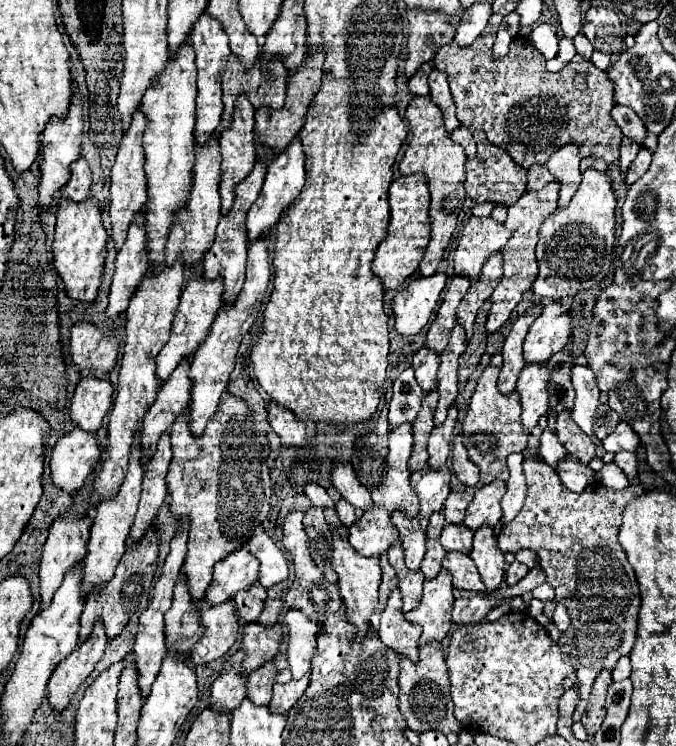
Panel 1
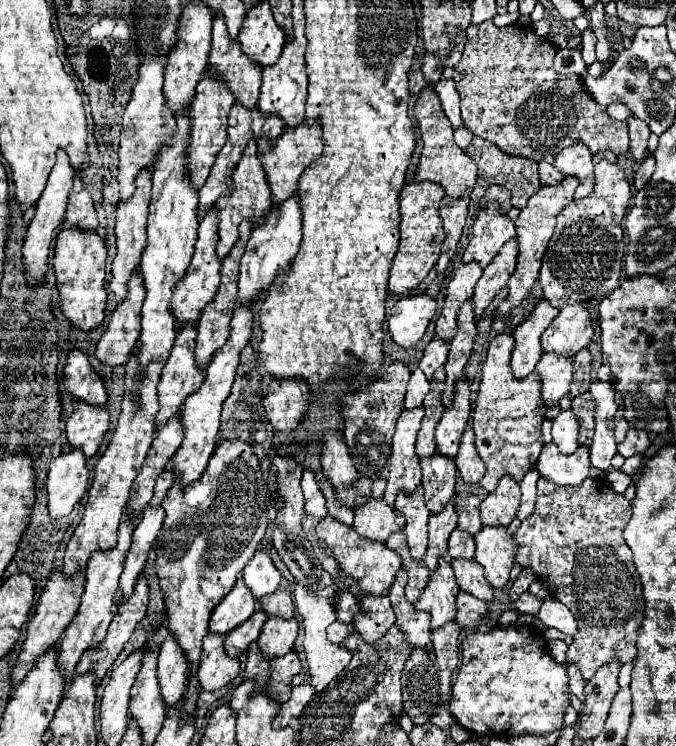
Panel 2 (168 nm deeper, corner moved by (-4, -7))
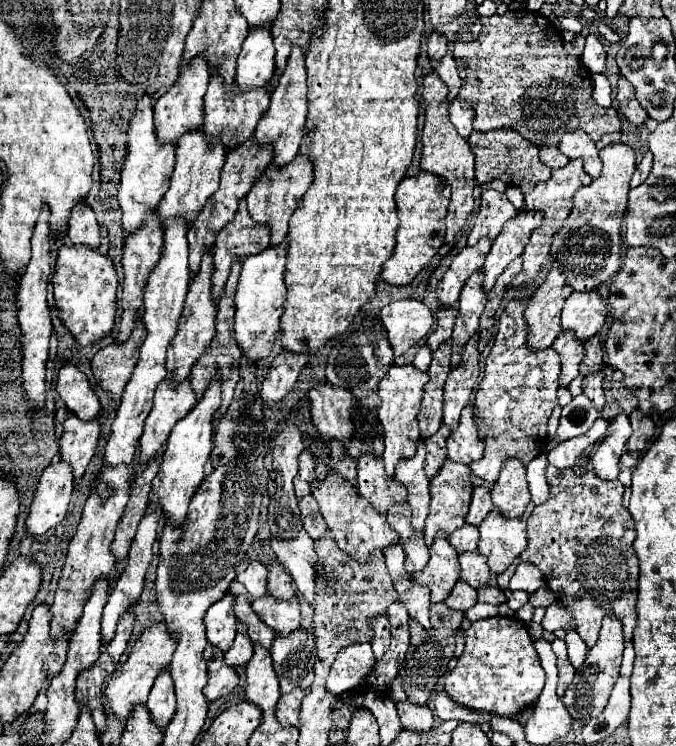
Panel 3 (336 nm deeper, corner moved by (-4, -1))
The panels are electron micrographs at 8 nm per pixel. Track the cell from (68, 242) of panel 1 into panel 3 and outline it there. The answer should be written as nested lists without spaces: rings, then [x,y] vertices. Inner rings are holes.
[[[63,244],[57,250],[57,266],[51,283],[59,318],[79,344],[93,344],[111,332],[117,312],[117,274],[107,254],[101,254],[85,244]]]

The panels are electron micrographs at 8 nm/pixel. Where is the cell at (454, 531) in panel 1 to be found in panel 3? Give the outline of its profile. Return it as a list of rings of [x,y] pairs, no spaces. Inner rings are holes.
[[[463,526],[457,528],[449,538],[449,544],[457,550],[457,552],[467,552],[467,550],[477,550],[477,542],[479,542],[479,532],[475,526]]]

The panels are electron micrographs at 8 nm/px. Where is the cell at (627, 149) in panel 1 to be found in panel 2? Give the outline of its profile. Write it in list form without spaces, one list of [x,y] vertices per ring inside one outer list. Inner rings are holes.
[[[631,116],[627,120],[627,126],[629,126],[629,138],[631,138],[631,154],[633,154],[635,164],[639,164],[647,154],[647,138],[651,130],[637,116]]]

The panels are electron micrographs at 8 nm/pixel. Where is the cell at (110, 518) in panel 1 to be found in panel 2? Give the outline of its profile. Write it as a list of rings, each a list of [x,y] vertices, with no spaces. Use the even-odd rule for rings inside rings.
[[[125,514],[125,520],[119,526],[119,542],[117,542],[117,546],[113,550],[109,550],[109,552],[95,552],[91,556],[89,564],[87,564],[87,572],[85,572],[87,582],[85,582],[83,600],[81,600],[81,606],[79,606],[79,612],[77,612],[75,620],[67,626],[63,642],[61,642],[61,648],[59,648],[58,665],[63,678],[65,678],[65,690],[67,690],[67,684],[71,684],[71,680],[73,680],[73,670],[75,670],[77,662],[81,660],[83,652],[87,652],[91,648],[97,648],[103,642],[105,632],[109,628],[109,622],[117,612],[117,608],[113,608],[115,606],[115,592],[119,588],[119,576],[123,572],[125,556],[127,556],[129,546],[131,546],[133,528],[135,526],[133,526],[129,514]]]

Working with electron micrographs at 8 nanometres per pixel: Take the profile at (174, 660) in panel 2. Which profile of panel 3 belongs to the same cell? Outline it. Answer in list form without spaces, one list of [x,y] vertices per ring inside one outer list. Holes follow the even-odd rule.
[[[161,670],[155,678],[155,684],[151,688],[147,708],[151,712],[151,718],[157,726],[165,728],[169,720],[175,714],[175,692],[173,692],[173,678],[169,670]]]

